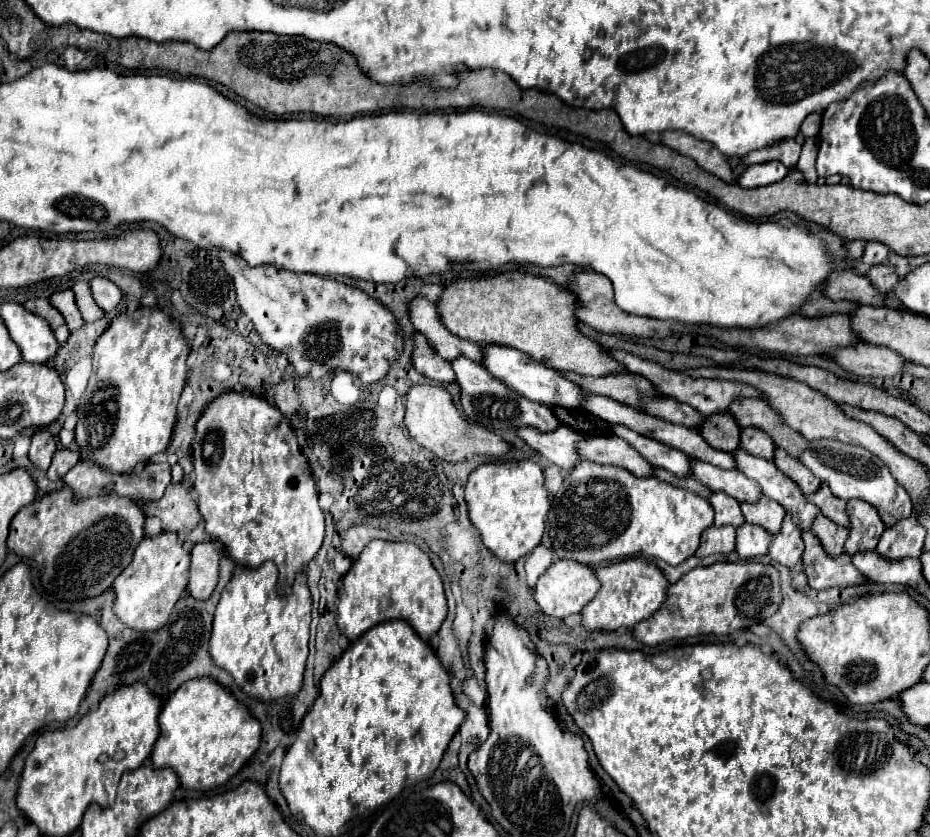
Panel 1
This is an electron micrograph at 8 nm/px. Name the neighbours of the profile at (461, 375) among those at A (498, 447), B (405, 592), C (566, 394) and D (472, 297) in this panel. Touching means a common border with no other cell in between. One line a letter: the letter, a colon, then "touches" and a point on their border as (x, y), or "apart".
A: touches (473, 422)
B: apart
C: touches (510, 389)
D: apart

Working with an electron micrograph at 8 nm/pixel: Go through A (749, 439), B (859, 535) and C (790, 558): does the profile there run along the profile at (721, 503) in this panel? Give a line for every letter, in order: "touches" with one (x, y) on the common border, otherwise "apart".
A: apart
B: apart
C: apart

